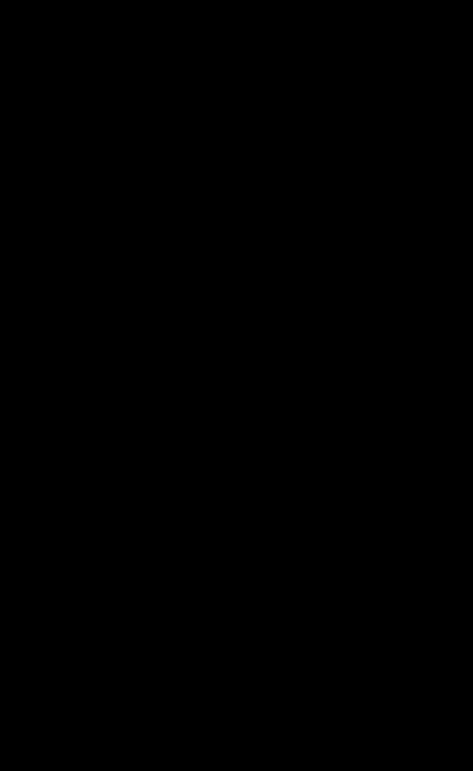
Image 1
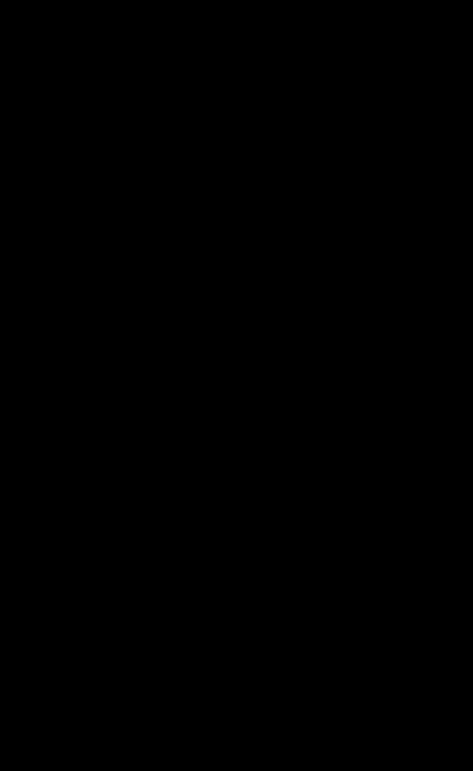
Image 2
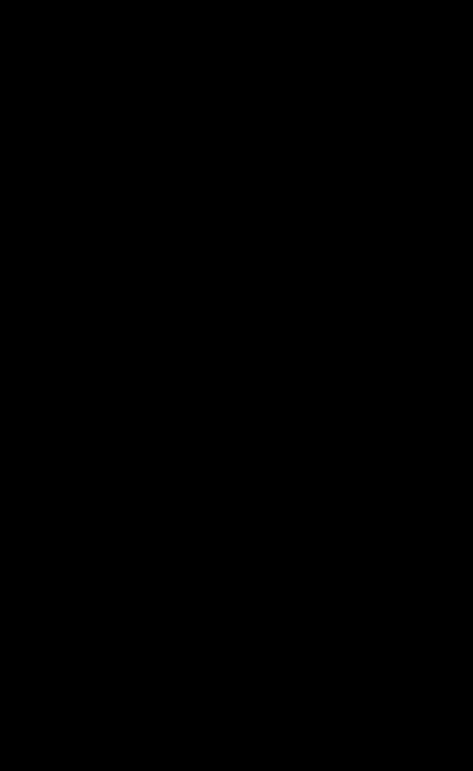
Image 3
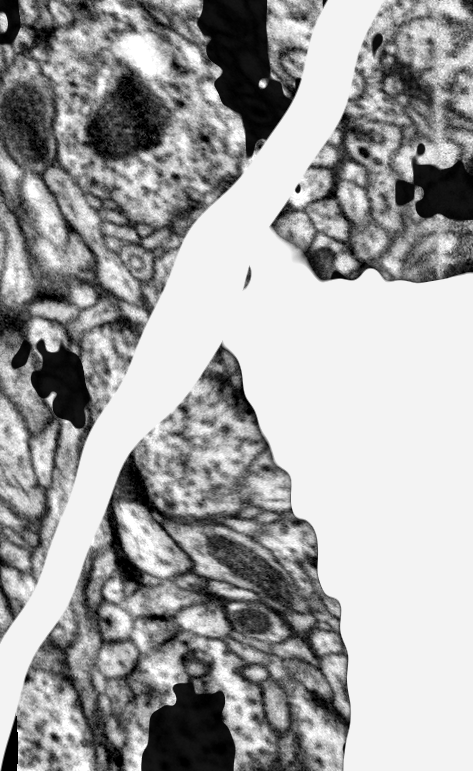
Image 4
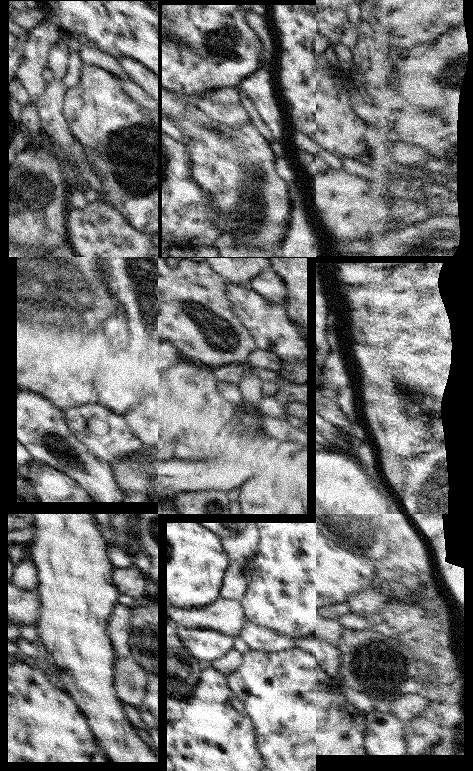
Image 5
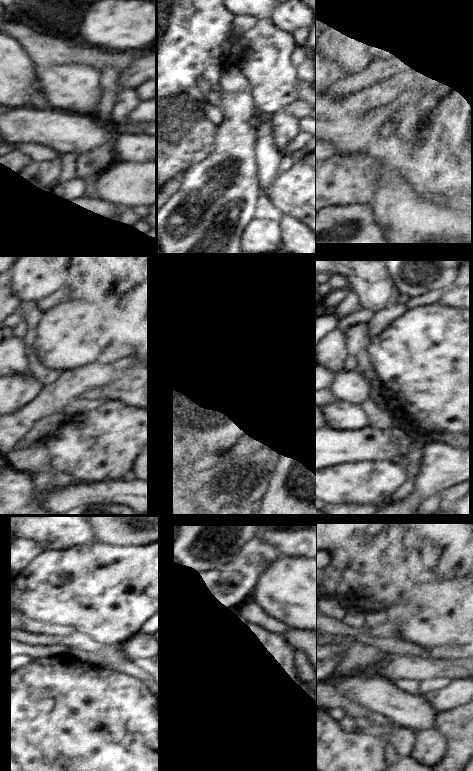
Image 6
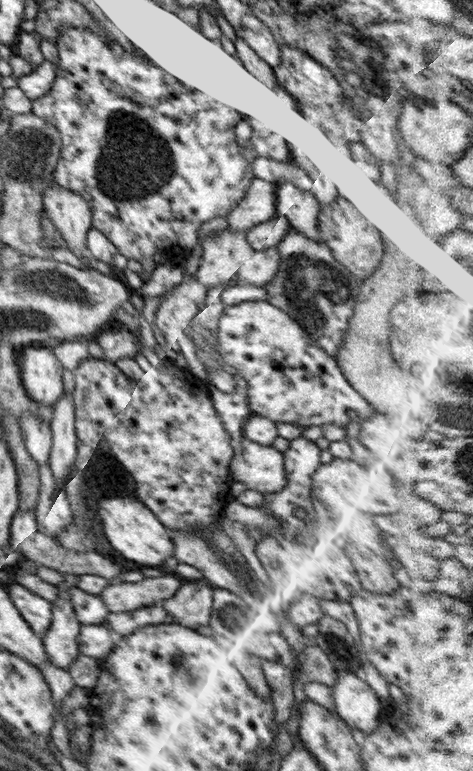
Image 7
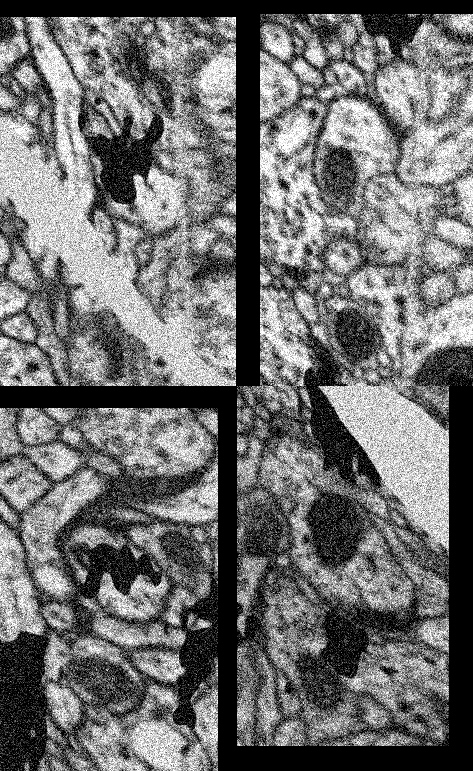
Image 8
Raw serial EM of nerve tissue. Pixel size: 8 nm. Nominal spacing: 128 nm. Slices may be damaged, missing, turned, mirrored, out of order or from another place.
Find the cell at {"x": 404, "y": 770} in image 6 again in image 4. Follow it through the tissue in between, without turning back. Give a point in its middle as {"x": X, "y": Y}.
{"x": 291, "y": 234}

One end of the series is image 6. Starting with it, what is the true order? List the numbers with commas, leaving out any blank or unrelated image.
6, 7, 4, 8, 5

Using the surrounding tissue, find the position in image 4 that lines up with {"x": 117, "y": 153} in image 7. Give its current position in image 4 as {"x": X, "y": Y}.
{"x": 121, "y": 97}

